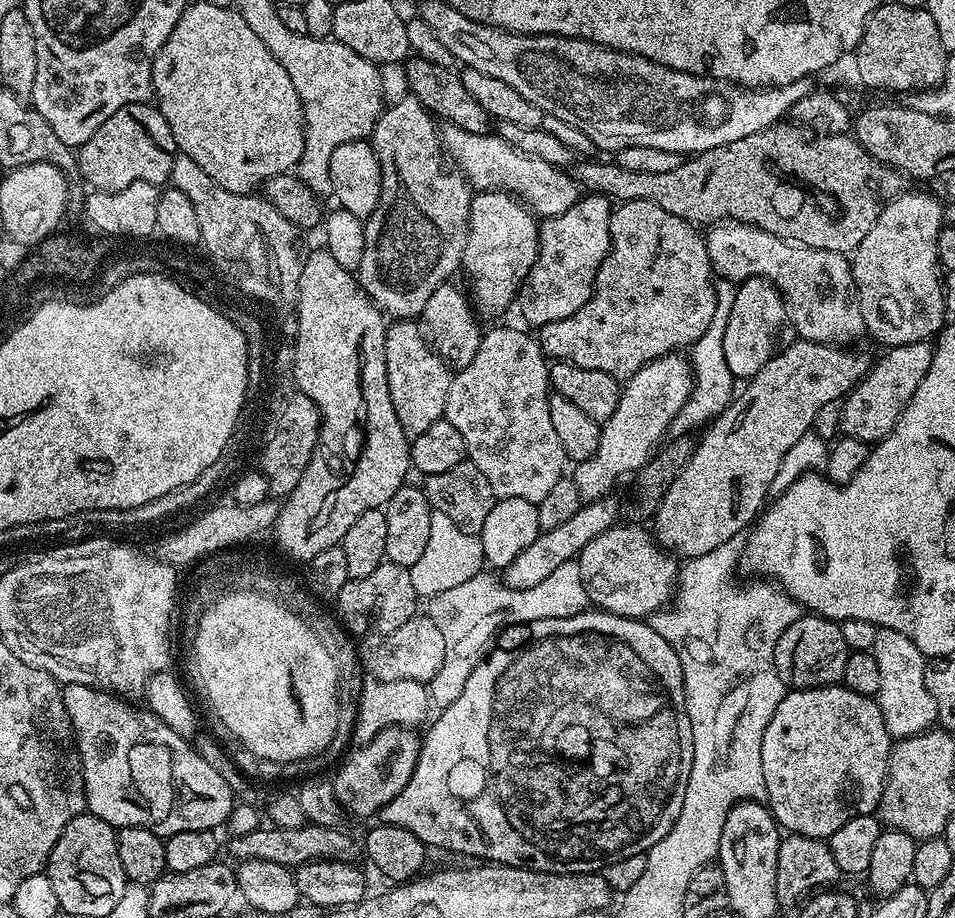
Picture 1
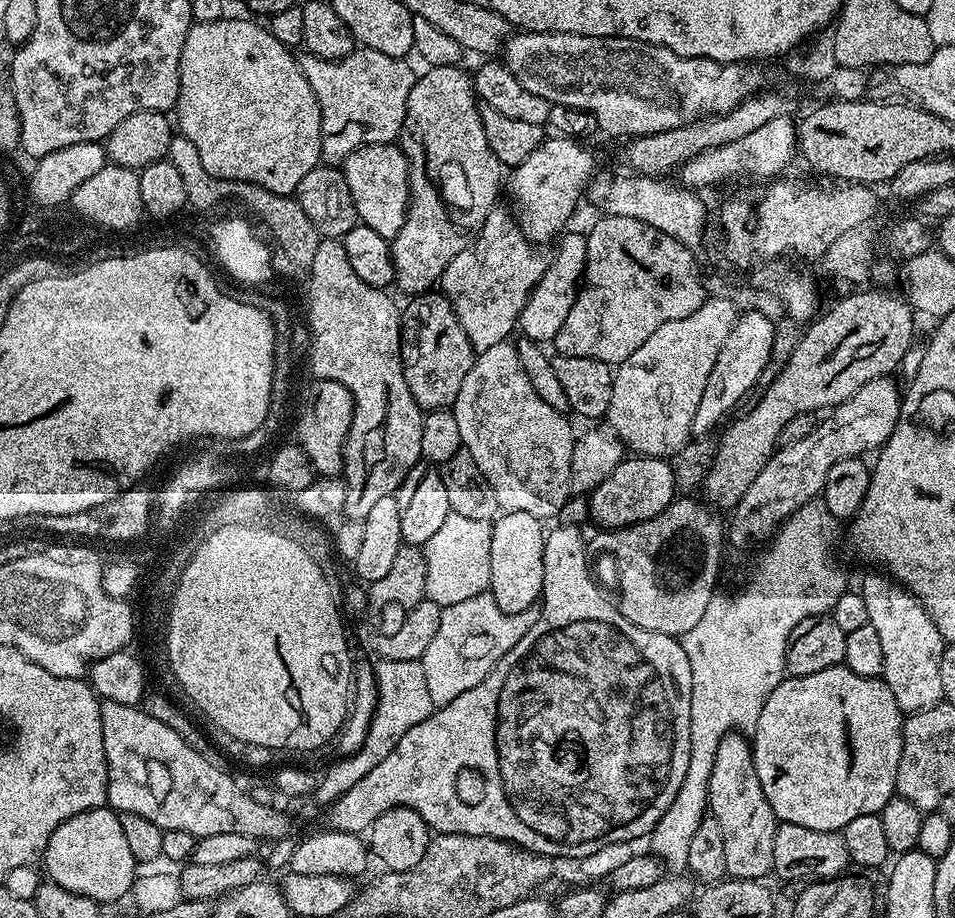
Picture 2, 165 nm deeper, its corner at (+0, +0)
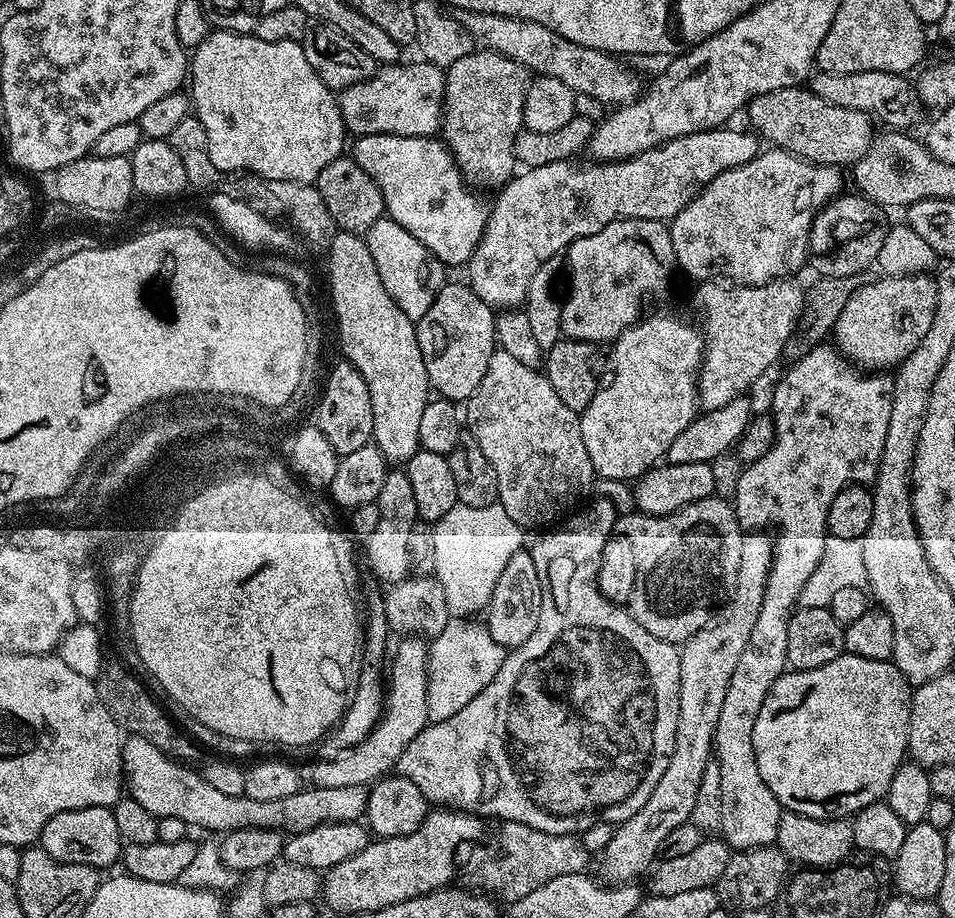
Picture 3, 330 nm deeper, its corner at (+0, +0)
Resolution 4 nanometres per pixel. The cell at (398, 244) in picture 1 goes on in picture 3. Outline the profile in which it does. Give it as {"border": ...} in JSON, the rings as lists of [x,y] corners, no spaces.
{"border":[[[474,50],[466,54],[466,58],[458,58],[458,62],[446,69],[442,139],[460,165],[465,181],[473,185],[485,184],[491,190],[496,190],[512,179],[518,168],[514,142],[516,135],[524,128],[524,103],[529,83],[530,73],[523,64],[487,50]]]}

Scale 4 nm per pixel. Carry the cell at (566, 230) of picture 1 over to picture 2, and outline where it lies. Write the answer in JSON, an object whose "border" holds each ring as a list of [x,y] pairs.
{"border":[[[565,231],[559,237],[555,245],[556,257],[548,260],[547,270],[542,274],[540,281],[532,287],[532,293],[526,298],[526,306],[522,306],[518,328],[527,339],[537,342],[555,341],[558,330],[562,330],[562,322],[566,322],[570,315],[570,306],[574,306],[578,285],[586,266],[588,237],[583,231],[572,231]]]}

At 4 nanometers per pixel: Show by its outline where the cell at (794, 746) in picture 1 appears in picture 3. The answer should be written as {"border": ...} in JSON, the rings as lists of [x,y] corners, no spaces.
{"border":[[[842,655],[834,658],[834,662],[826,662],[826,666],[818,666],[814,670],[785,671],[770,686],[766,694],[766,702],[762,702],[762,710],[758,710],[758,718],[754,721],[754,758],[758,758],[758,771],[762,774],[762,782],[770,786],[774,798],[778,798],[781,809],[797,812],[806,818],[848,818],[860,812],[866,806],[883,801],[888,795],[890,778],[905,763],[908,756],[908,731],[910,730],[910,701],[912,700],[913,685],[898,670],[891,660],[875,660],[874,658],[858,658],[857,656]]]}

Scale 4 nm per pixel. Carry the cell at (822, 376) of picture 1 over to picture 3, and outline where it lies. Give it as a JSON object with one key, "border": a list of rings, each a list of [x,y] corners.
{"border":[[[931,275],[885,276],[850,295],[834,329],[835,347],[860,370],[892,370],[901,365],[925,338],[938,301]]]}

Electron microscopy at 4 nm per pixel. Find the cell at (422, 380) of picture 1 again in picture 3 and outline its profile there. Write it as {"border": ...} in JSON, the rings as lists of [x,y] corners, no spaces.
{"border":[[[448,282],[434,298],[430,310],[415,321],[418,350],[422,350],[428,382],[437,397],[453,402],[471,400],[486,374],[486,366],[490,366],[490,358],[498,351],[496,317],[493,308],[482,302],[467,283]]]}

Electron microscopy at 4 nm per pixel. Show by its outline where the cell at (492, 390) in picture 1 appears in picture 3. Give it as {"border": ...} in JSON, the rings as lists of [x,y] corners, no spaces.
{"border":[[[498,350],[490,358],[490,366],[486,366],[486,374],[466,408],[466,424],[472,427],[471,439],[478,442],[482,454],[486,454],[490,466],[494,466],[498,474],[498,503],[521,529],[555,525],[585,499],[583,496],[591,490],[592,480],[595,481],[597,475],[590,454],[586,454],[586,442],[582,442],[580,417],[554,394],[554,386],[550,386],[543,371],[522,366],[518,358]]]}

